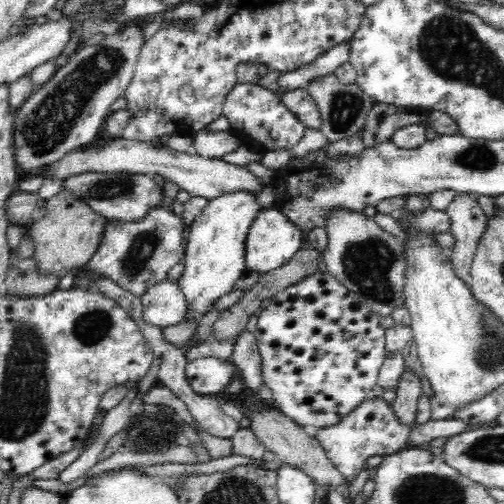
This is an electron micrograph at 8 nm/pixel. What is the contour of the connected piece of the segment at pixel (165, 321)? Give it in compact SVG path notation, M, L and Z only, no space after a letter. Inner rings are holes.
M176 281L159 282L151 286L142 296L142 320L158 328L166 328L185 320L186 299Z

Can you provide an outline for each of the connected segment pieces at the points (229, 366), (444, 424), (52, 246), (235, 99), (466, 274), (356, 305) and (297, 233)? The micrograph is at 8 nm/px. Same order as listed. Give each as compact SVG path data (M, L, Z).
M213 357L200 358L186 366L186 379L192 391L208 399L224 394L237 374L236 366L230 360L222 361Z
M450 419L434 421L431 420L424 425L415 425L412 427L410 439L406 444L409 446L424 446L426 443L430 443L437 438L448 438L456 434L460 434L467 430L467 426L464 422L455 421Z
M65 188L46 201L46 214L26 228L34 244L33 259L40 266L41 274L72 275L74 268L84 267L96 252L106 218L96 214L84 198Z
M237 82L225 96L221 115L228 118L230 122L228 131L239 140L241 145L255 143L259 150L265 150L265 152L292 150L300 142L306 130L306 127L285 107L274 91L261 87L257 82L244 84Z
M468 193L456 194L445 213L450 217L449 233L455 240L449 259L457 277L470 283L471 262L482 233L485 233L488 217L474 195Z
M318 271L300 282L294 283L292 286L282 290L282 292L274 294L270 300L264 305L263 311L258 317L257 327L253 332L256 337L260 357L262 358L262 381L272 391L273 404L280 413L285 417L291 418L296 422L309 436L315 437L318 430L326 429L328 426L336 426L347 414L350 414L354 408L358 408L366 398L371 397L371 390L377 384L380 368L387 358L385 351L385 329L378 321L378 314L370 310L365 302L358 298L357 294L348 290L334 275Z
M271 207L262 209L253 220L249 228L245 242L245 263L246 272L260 272L260 274L285 265L305 242L303 230L300 230L290 219L279 209Z

